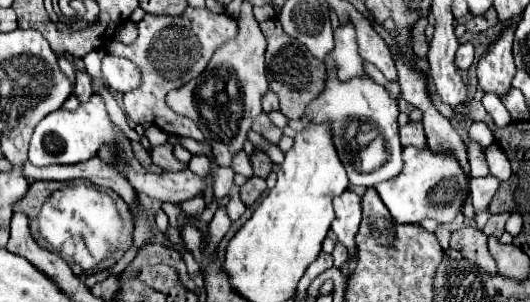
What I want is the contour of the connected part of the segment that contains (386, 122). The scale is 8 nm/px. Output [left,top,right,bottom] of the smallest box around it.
[305,77,403,187]

